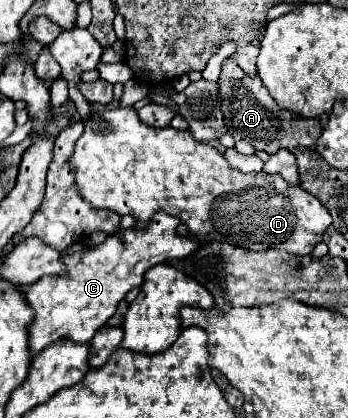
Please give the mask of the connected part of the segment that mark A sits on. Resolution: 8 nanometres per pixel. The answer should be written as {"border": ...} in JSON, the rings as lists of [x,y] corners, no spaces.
{"border":[[[226,59],[222,65],[222,73],[218,79],[220,93],[222,93],[222,105],[226,113],[226,125],[230,129],[230,135],[236,141],[250,141],[258,151],[276,153],[278,149],[296,151],[298,147],[316,149],[316,143],[322,135],[320,121],[298,121],[298,117],[290,117],[284,109],[278,109],[278,103],[270,97],[268,89],[258,77],[248,77],[236,61]]]}

